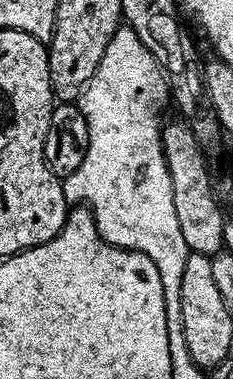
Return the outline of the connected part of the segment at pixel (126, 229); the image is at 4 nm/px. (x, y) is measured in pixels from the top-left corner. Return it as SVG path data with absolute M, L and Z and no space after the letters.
M122 24L113 32L110 44L106 44L106 52L102 52L102 60L98 63L94 76L90 76L88 86L78 99L81 112L88 118L90 132L86 160L78 164L69 178L63 179L64 195L73 203L83 204L91 210L92 219L101 237L112 246L121 246L123 250L137 250L154 260L154 268L158 268L158 276L162 276L162 296L166 300L166 312L180 310L182 272L186 272L186 260L190 253L178 224L178 212L174 212L172 181L166 168L164 145L160 139L160 113L169 102L170 87L167 77L162 76L146 44L138 40L138 36L128 25Z

